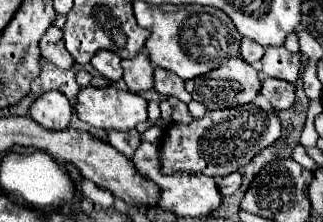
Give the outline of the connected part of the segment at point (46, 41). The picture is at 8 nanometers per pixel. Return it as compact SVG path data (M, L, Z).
M51 26L47 30L47 34L41 38L39 42L39 48L41 48L41 56L47 60L47 62L53 62L55 66L59 68L71 68L75 64L73 56L65 50L65 44L63 44L63 32L57 28L57 26Z

